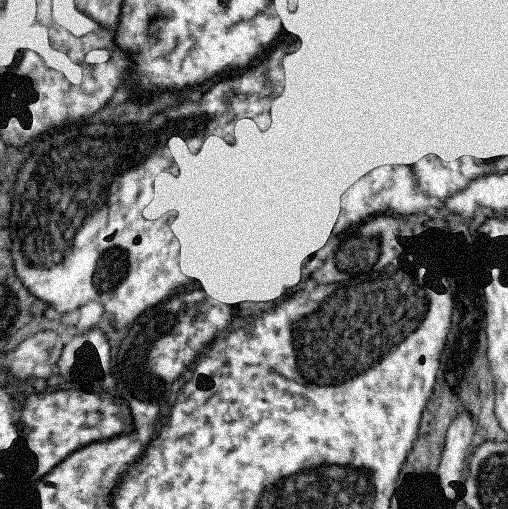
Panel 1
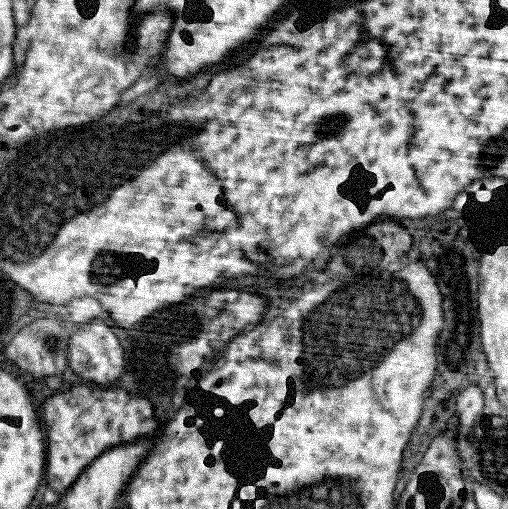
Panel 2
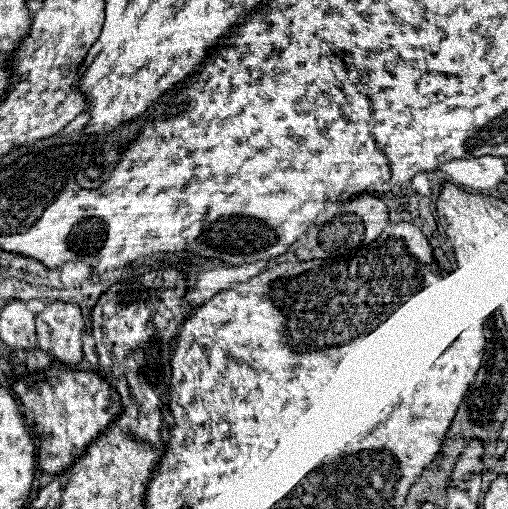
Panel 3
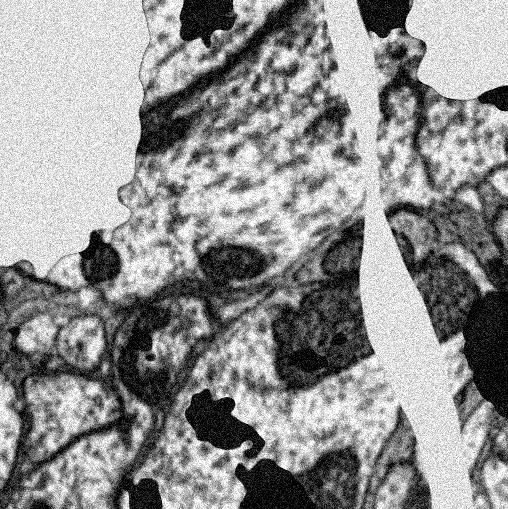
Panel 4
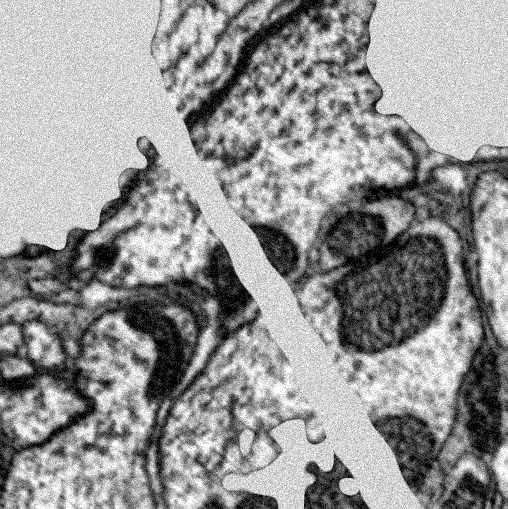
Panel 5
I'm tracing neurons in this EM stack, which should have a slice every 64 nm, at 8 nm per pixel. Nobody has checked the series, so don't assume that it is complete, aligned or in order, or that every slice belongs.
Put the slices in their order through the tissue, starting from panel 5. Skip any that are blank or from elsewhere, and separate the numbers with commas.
5, 3, 4, 1, 2

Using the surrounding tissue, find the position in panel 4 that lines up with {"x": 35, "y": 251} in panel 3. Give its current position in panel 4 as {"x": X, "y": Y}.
{"x": 61, "y": 269}

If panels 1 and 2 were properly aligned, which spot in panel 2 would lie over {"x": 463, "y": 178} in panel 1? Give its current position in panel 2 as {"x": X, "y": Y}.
{"x": 461, "y": 179}

